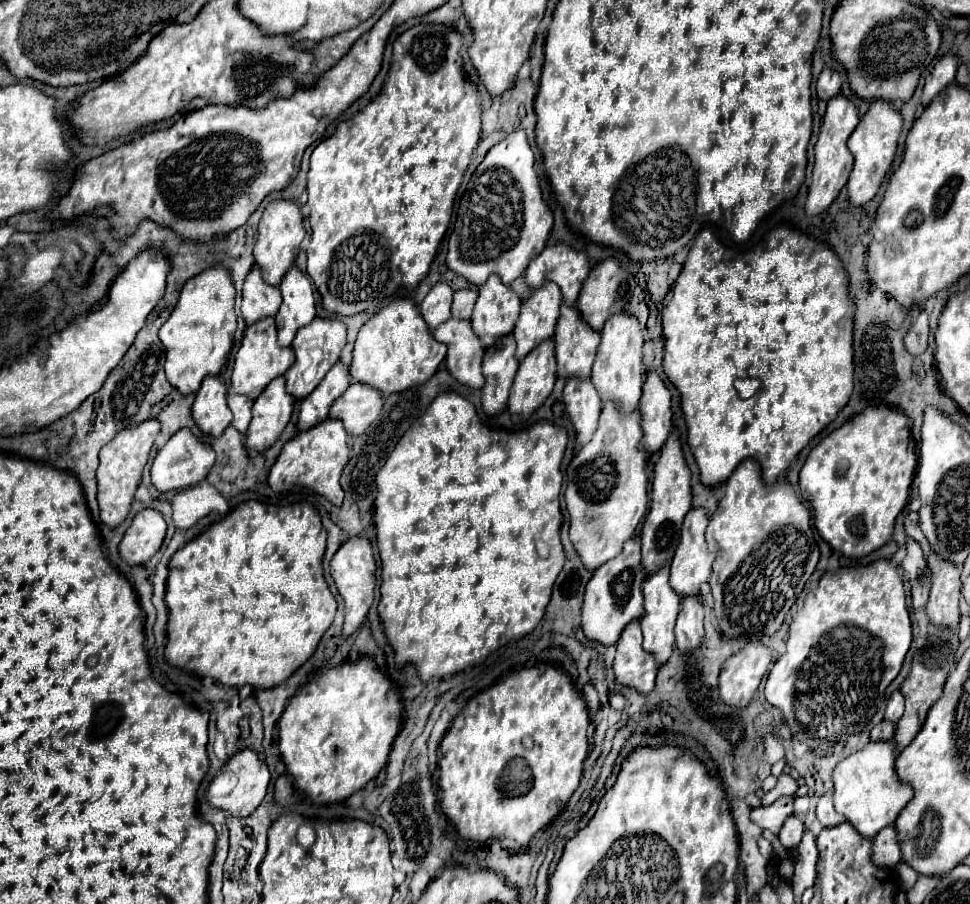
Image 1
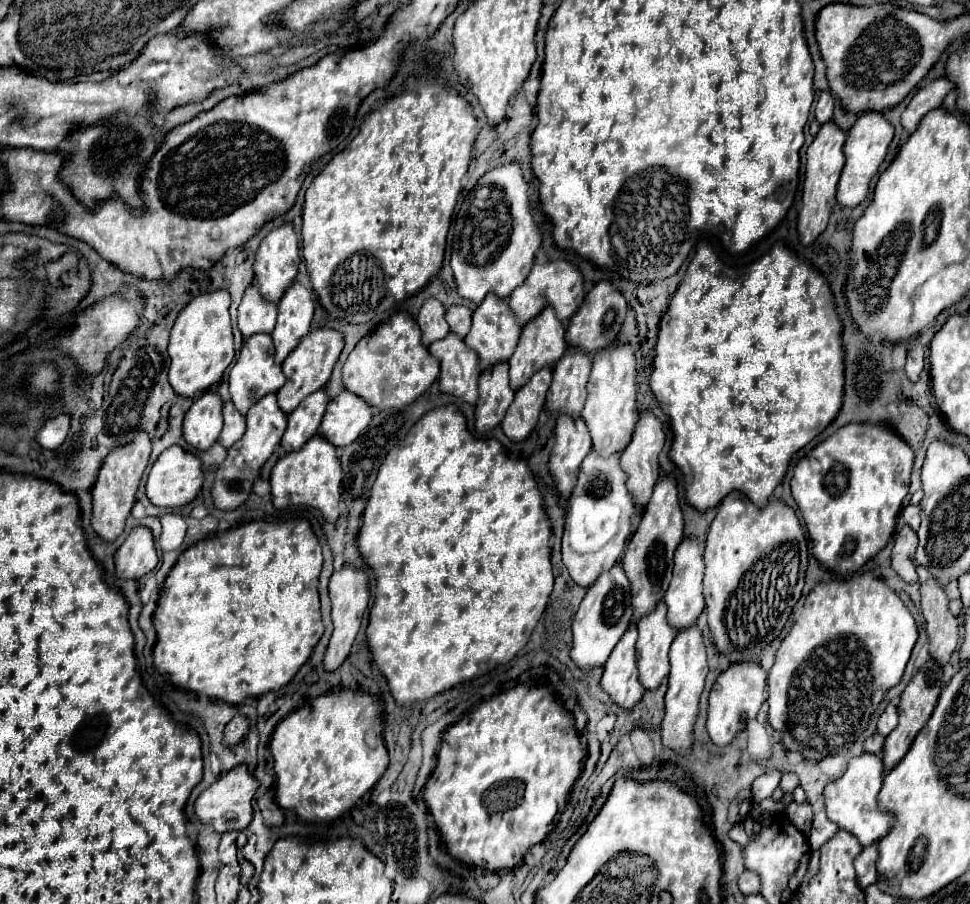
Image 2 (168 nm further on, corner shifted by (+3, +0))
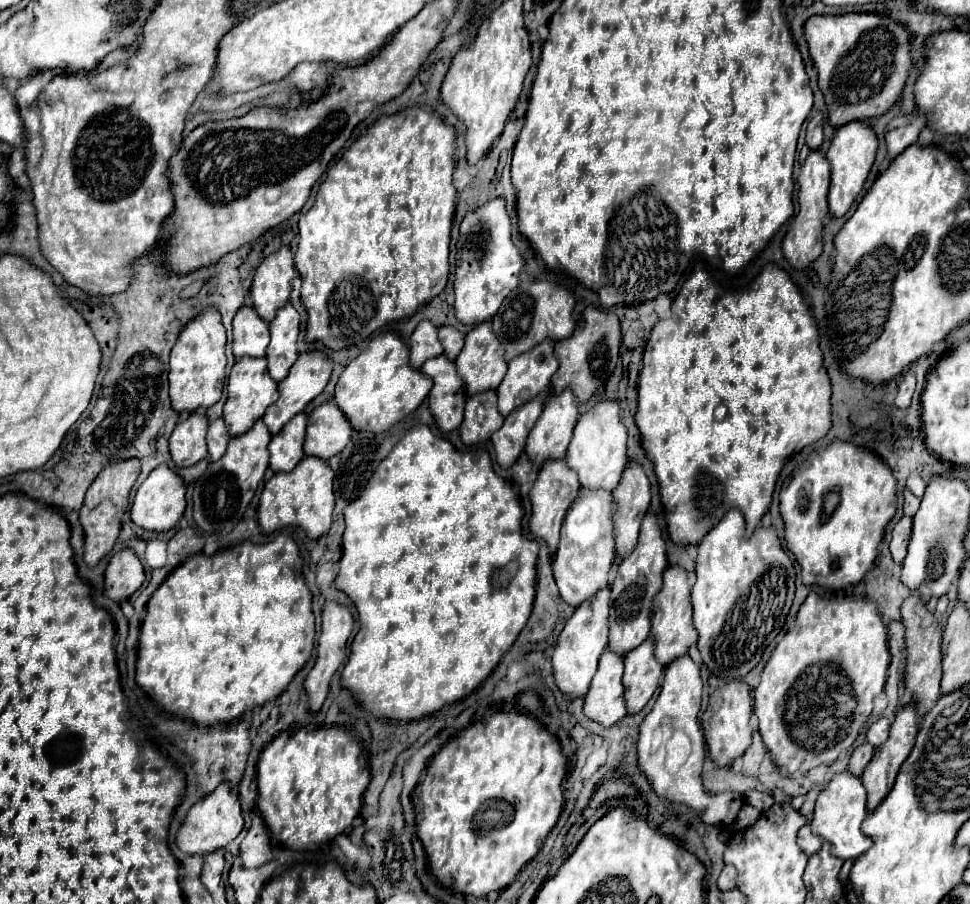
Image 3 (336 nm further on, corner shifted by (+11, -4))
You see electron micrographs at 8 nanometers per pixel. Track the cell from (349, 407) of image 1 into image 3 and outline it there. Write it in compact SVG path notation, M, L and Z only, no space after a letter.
M328 401L308 415L304 455L312 455L326 461L346 447L350 435L352 425L344 417L344 413L336 407L336 403Z

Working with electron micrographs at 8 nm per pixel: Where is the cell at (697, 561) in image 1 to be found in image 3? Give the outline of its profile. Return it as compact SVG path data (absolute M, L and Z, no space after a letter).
M668 567L666 569L662 589L658 591L658 595L652 603L652 615L650 615L650 621L652 621L650 635L654 639L654 655L662 667L672 663L672 659L678 659L680 655L686 655L688 649L698 639L698 633L692 625L690 589L692 589L692 575L690 573L686 573L682 567Z

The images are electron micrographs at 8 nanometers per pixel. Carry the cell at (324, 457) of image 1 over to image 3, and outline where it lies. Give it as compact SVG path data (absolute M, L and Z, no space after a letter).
M304 457L294 471L290 473L276 473L264 487L260 495L260 505L258 505L258 523L262 533L270 535L280 527L288 525L298 525L306 531L308 539L320 539L330 531L332 525L332 511L334 511L334 471L328 467L324 459L318 457Z

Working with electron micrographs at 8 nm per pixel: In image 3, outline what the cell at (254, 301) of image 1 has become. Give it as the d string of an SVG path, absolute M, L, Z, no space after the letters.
M242 307L236 313L232 321L232 333L234 333L232 349L236 359L264 355L270 339L268 323L264 323L252 307Z

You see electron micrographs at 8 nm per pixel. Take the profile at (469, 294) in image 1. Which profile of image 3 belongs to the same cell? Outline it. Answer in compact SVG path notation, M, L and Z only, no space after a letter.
M440 327L438 339L440 339L442 347L444 347L444 355L450 361L454 361L460 355L462 347L464 347L464 335L460 331L456 331L454 327Z

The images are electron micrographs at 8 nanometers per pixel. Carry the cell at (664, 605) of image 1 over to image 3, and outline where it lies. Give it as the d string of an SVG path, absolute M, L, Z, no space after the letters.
M648 637L624 657L624 701L630 715L640 713L658 689L664 667L654 659L654 641Z

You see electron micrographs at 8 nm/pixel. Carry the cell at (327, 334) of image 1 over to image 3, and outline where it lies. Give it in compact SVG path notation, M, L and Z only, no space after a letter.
M312 351L312 353L302 353L302 355L298 355L298 359L296 359L296 363L292 365L292 371L288 373L288 377L278 383L280 399L278 399L274 405L270 405L270 407L266 409L266 413L264 413L264 417L262 417L262 421L266 423L266 427L270 429L272 435L276 435L294 415L302 413L304 407L306 407L314 397L318 397L318 395L324 391L324 387L326 387L326 383L328 383L328 379L330 379L330 373L332 373L332 361L330 361L328 357L324 357L320 351Z

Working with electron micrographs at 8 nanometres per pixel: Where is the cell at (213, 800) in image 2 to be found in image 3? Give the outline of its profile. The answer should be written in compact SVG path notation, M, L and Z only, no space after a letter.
M220 783L212 795L202 797L188 811L184 823L178 831L176 843L186 855L208 855L212 851L226 847L230 841L234 841L238 837L238 833L242 831L242 827L244 827L244 819L242 819L242 811L240 811L238 793L234 793L228 783Z

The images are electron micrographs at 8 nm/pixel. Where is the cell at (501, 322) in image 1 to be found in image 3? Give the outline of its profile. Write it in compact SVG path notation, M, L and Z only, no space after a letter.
M490 321L472 327L466 335L466 345L456 359L458 373L468 395L496 389L506 375L504 349L494 335Z

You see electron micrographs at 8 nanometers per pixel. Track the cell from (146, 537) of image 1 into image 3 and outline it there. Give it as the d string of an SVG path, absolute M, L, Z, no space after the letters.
M132 549L116 553L104 573L104 595L112 601L126 601L144 583L144 567Z

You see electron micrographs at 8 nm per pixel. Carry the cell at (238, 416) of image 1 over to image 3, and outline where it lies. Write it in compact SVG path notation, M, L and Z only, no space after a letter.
M216 419L214 423L210 423L206 441L208 441L210 461L222 459L222 455L226 453L226 445L228 445L228 441L230 441L230 435L228 435L228 429L226 429L224 419Z

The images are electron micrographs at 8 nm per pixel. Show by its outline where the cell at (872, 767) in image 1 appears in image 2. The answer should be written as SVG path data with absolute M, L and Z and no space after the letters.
M862 753L858 757L852 757L842 777L830 781L824 789L828 819L834 821L838 827L850 831L864 847L882 839L894 825L894 815L890 811L882 811L878 805L878 793L882 787L882 779L884 779L882 757Z

